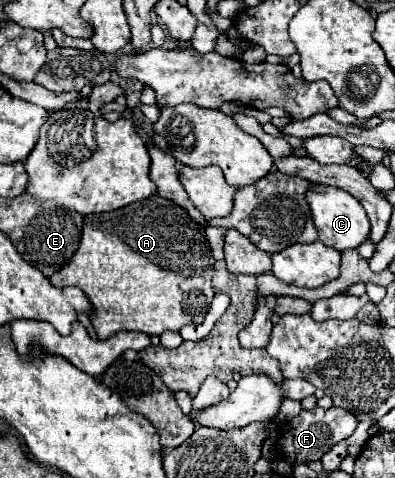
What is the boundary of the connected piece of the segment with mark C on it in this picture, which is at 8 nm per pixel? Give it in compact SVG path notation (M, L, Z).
M313 184L307 194L305 200L311 208L311 216L313 216L313 224L319 230L319 240L325 246L333 246L339 252L347 250L347 248L357 248L359 244L363 244L363 240L369 234L369 218L365 208L361 206L361 202L351 196L349 192L335 188L335 186L325 186L325 184Z

